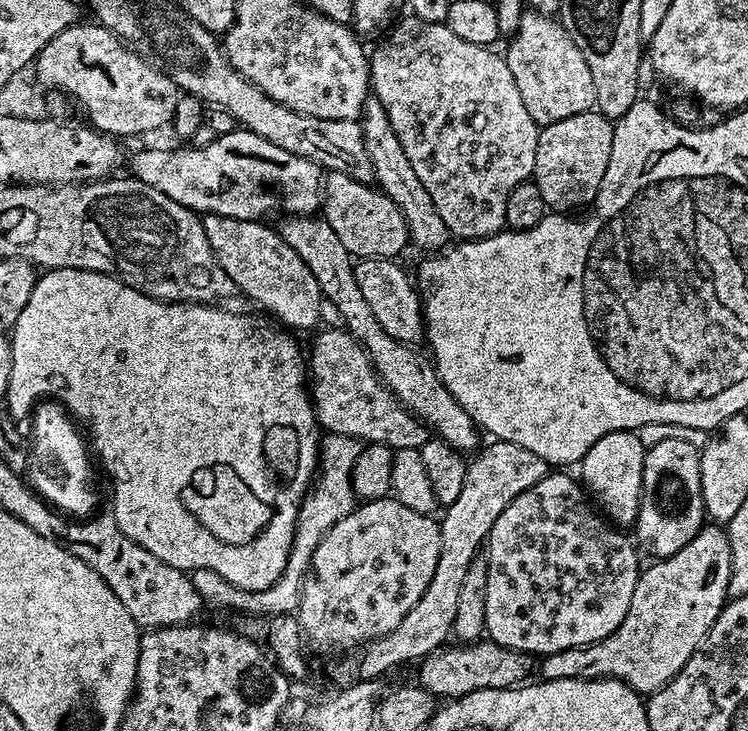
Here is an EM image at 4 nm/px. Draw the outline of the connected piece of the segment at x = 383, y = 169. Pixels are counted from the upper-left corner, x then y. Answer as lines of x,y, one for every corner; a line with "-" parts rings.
369,95
364,104
364,115
359,121
359,126
364,131
364,149
372,162
375,183
380,191
389,196
402,210
408,226
409,241
420,248
432,248
428,250
443,249
450,240
446,223
443,222
441,214
438,214
438,209
434,206
430,194
426,192
425,186
422,186
421,179
414,174
394,127
390,124
390,118
387,117
387,112
377,96

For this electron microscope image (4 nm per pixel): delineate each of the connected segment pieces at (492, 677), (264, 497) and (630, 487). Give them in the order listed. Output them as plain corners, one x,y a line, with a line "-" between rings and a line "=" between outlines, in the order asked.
481,638
471,644
455,646
456,648
452,647
431,652
429,656
419,661
419,687
425,688
431,696
457,700
459,696
487,688
511,688
527,681
531,677
528,675
534,672
534,664
532,668
534,660
529,653
494,644
487,638
=
54,268
45,271
37,279
34,290
30,294
30,302
26,302
26,310
22,310
22,314
18,314
18,322
12,327
10,333
12,365
10,366
10,386
8,387
6,408
13,414
28,414
28,400
32,400
32,396
36,396
36,392
60,392
60,396
64,396
64,400
68,400
68,404
72,404
72,408
76,408
76,412
80,412
80,416
86,417
92,423
92,428
98,437
96,444
100,447
100,452
104,452
104,460
108,460
112,472
116,472
116,484
120,484
120,501
118,501
120,503
120,517
116,521
120,529
135,544
140,544
146,550
150,550
150,554
154,554
154,558
162,558
162,562
181,569
185,573
191,574
205,568
211,572
217,572
222,578
226,578
226,582
230,582
236,588
241,588
244,592
261,592
274,586
274,582
278,582
278,578
286,570
286,562
290,558
290,550
292,549
292,540
296,537
296,518
300,514
300,501
309,491
308,483
311,480
313,483
318,472
318,461
322,456
322,432
316,422
316,409
312,406
310,388
306,383
306,356
302,348
300,352
299,346
296,345
296,340
292,337
295,335
284,330
275,332
274,329
267,328
264,324
255,324
248,316
239,316
238,313
227,312
224,308
227,307
210,304
174,304
153,300
146,294
126,286
115,276
107,276
101,272
78,270
77,268
=
624,429
603,435
585,454
580,463
580,474
589,493
605,507
603,513
618,526
633,525
640,504
642,470
646,449
635,431

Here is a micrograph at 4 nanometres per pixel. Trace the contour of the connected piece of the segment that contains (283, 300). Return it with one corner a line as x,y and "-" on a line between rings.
211,214
203,217
204,229
206,230
206,238
210,242
210,250
218,258
218,262
222,266
222,270
226,270
226,274
230,274
230,278
235,282
237,289
241,293
244,292
256,304
261,304
266,311
272,316
277,316
281,320
283,327
288,330
296,330
292,328
312,328
315,329
321,323
320,319
320,302
321,295
318,290
318,282
314,282
314,274
310,270
310,266
306,266
306,262
302,262
302,258
298,258
298,254
294,254
294,250
290,250
290,246
286,246
286,242
280,237
280,233
276,231
275,227
269,226
267,223
258,220
239,220
238,218
230,218
229,216
213,216

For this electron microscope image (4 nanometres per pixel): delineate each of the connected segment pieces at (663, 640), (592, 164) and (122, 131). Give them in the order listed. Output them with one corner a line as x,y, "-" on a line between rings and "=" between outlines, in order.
705,526
682,550
643,569
626,618
604,640
543,657
539,675
546,680
621,680
636,692
651,694
678,675
698,650
729,599
732,551
727,531
=
599,110
574,114
574,118
564,118
562,122
545,124
540,128
532,175
538,190
542,190
542,198
548,203
548,207
553,213
572,214
575,213
575,208
584,210
591,205
602,186
606,166
610,166
610,150
613,146
613,121
603,116
=
77,22
72,27
62,30
62,34
55,36
41,50
34,61
37,76
35,79
37,81
40,79
41,85
49,84
52,88
61,88
62,91
69,92
88,111
89,118
87,117
87,119
90,121
91,127
113,138
136,136
139,132
152,132
155,128
162,127
163,124
164,127
171,125
178,99
176,83
164,71
149,63
139,51
133,50
108,28
103,28
95,22
84,23

